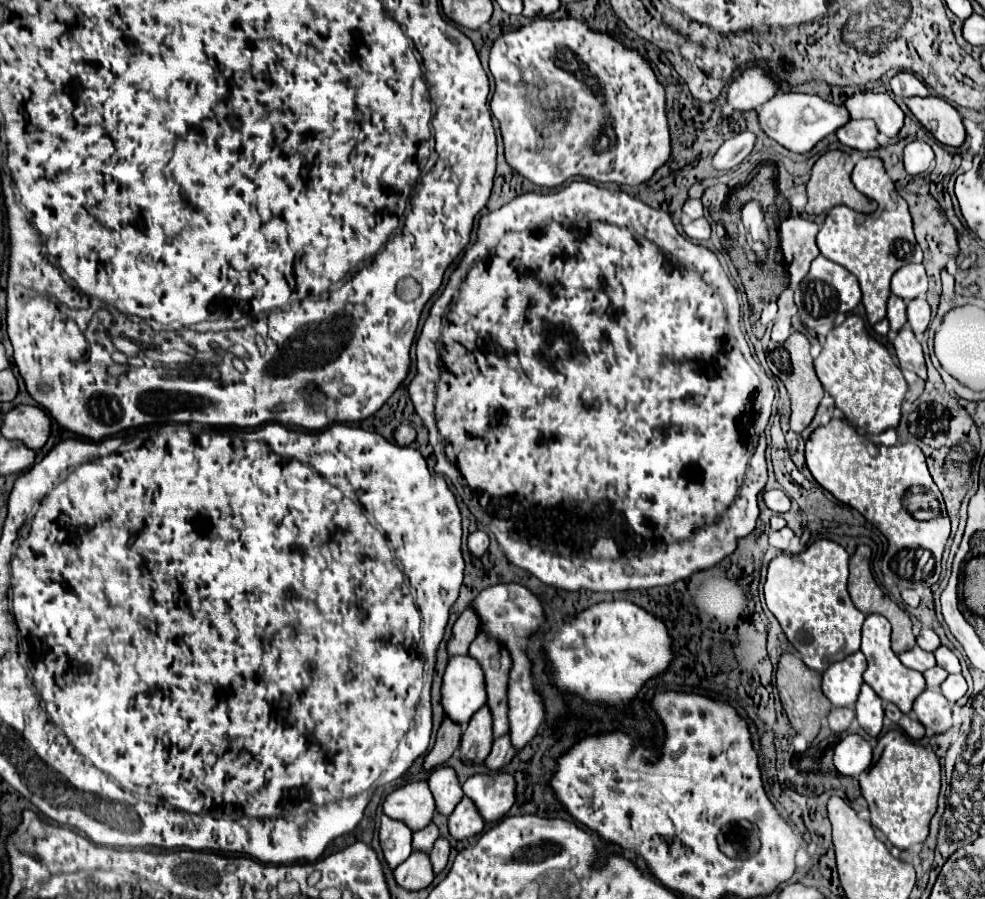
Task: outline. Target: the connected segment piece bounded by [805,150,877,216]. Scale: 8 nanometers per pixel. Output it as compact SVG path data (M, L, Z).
M829 150L825 152L813 166L813 174L811 174L811 180L807 182L807 196L809 196L809 202L805 206L807 214L823 214L827 210L831 210L833 206L837 204L845 204L857 212L863 212L863 214L869 214L869 212L875 212L877 204L875 200L863 196L851 182L851 170L853 170L853 162L849 158L847 152L843 150Z

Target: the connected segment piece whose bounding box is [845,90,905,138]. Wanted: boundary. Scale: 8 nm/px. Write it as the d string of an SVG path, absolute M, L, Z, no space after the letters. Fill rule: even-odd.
M861 90L851 94L845 100L845 108L851 118L869 118L875 122L881 134L893 138L899 134L903 126L903 110L895 104L889 94L873 94L869 90Z

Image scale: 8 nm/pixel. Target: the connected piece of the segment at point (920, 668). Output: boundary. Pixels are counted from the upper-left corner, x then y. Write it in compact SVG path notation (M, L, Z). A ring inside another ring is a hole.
M915 646L915 648L911 648L911 650L903 652L903 654L899 654L899 660L901 660L907 668L917 670L917 672L925 672L925 670L929 670L929 668L935 666L935 656L933 656L931 652L921 650L919 646Z

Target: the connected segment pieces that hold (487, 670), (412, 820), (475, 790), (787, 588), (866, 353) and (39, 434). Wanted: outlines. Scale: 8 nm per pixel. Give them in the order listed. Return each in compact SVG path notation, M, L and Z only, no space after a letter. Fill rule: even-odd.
M485 632L471 642L469 656L479 660L479 666L485 674L485 690L487 690L487 706L491 708L493 718L493 738L499 738L509 732L507 722L507 674L511 668L509 652L487 638Z
M411 782L393 790L383 802L383 812L393 820L403 820L413 832L431 824L435 802L427 782Z
M475 774L463 784L463 794L475 802L485 824L499 822L515 802L515 780L511 774Z
M823 538L813 542L801 554L777 556L767 570L767 608L779 620L787 640L799 650L803 662L815 672L825 672L829 664L859 650L865 614L859 612L849 598L847 562L849 554L845 548Z
M847 316L841 326L835 326L827 334L823 350L815 360L815 372L823 388L833 396L835 406L849 422L869 434L881 434L887 428L897 428L907 382L887 348L871 338L859 316Z
M19 404L5 414L1 434L7 440L19 440L27 448L39 450L49 438L49 418L37 406Z

